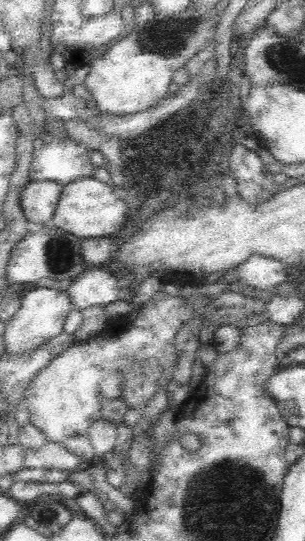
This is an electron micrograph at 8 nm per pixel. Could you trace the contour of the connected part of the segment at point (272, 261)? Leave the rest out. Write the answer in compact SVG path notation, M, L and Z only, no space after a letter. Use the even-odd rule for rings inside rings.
M249 256L249 260L236 268L237 280L248 284L255 291L263 290L263 294L267 294L277 284L289 280L289 266L283 263L283 261L267 256Z

